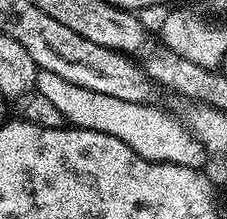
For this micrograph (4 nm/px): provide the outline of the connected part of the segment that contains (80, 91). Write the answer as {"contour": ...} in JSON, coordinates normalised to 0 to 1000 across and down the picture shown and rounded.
{"contour":[[[198,315],[172,320],[150,406],[203,452],[220,452],[220,470],[238,470],[238,489],[273,516],[304,575],[502,616],[502,635],[537,635],[537,653],[555,653],[573,689],[608,689],[626,726],[841,772],[881,772],[907,731],[899,680],[850,639],[841,612],[771,548],[758,557],[731,521],[687,498],[692,489],[555,470],[542,452],[485,452],[485,434],[432,434],[432,416],[379,416],[379,397],[291,379],[291,361],[256,361],[238,324]]]}

